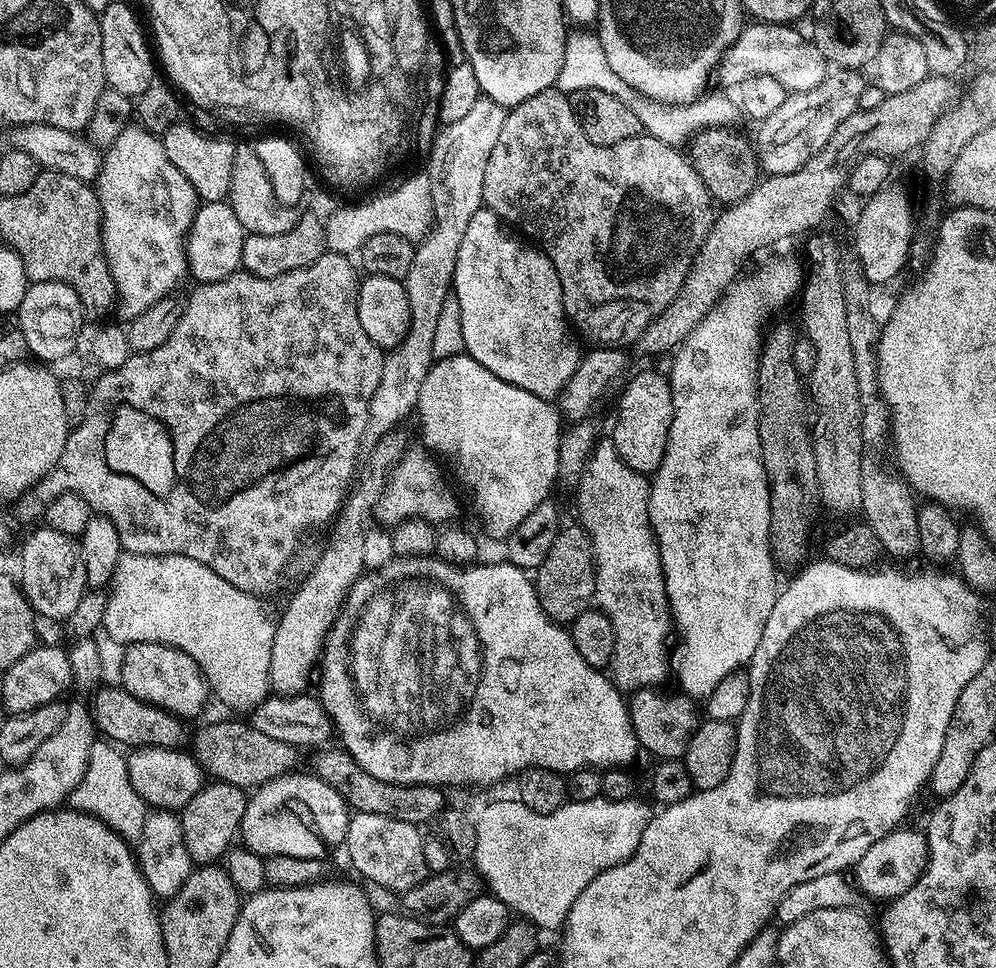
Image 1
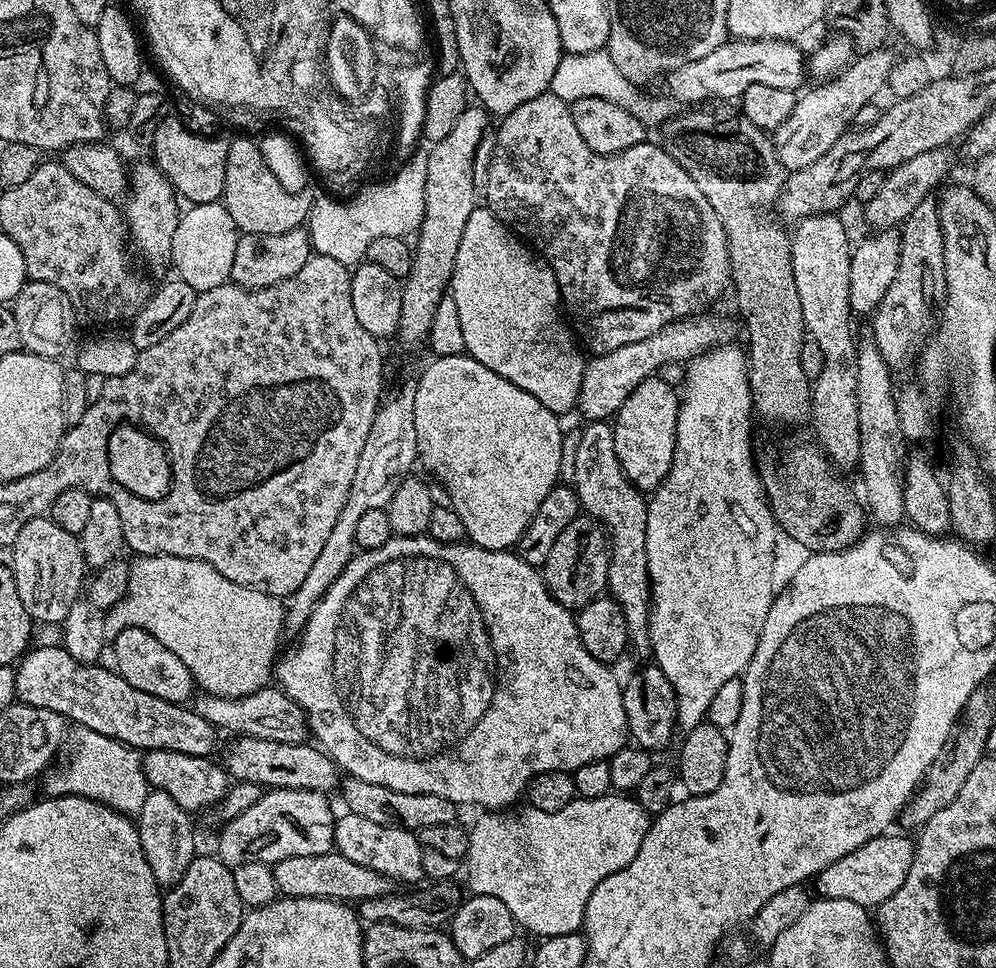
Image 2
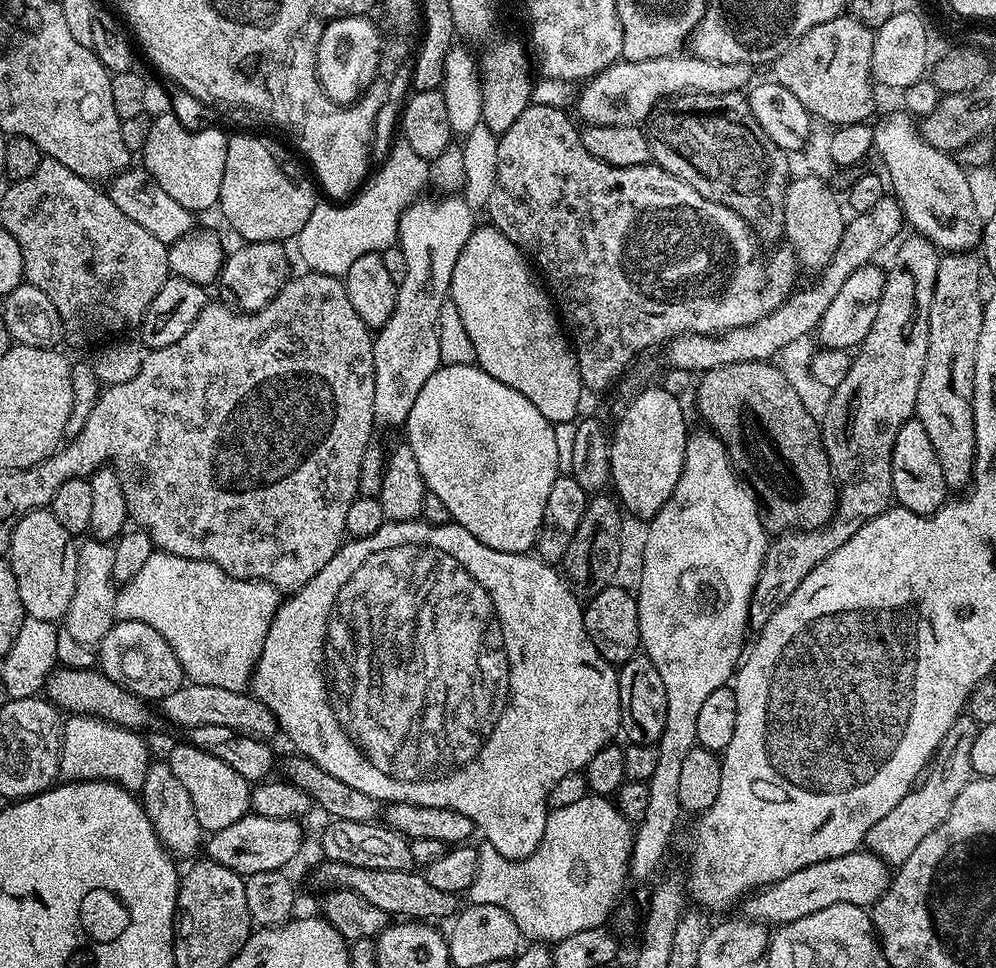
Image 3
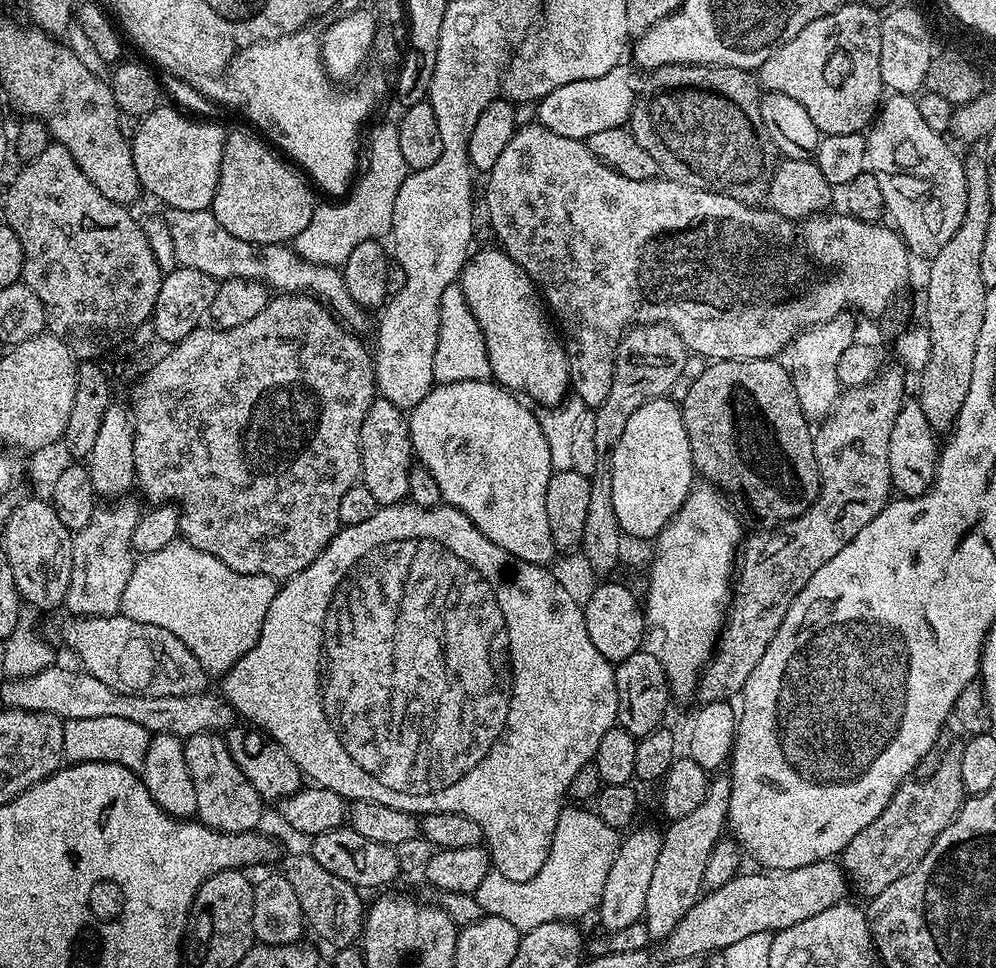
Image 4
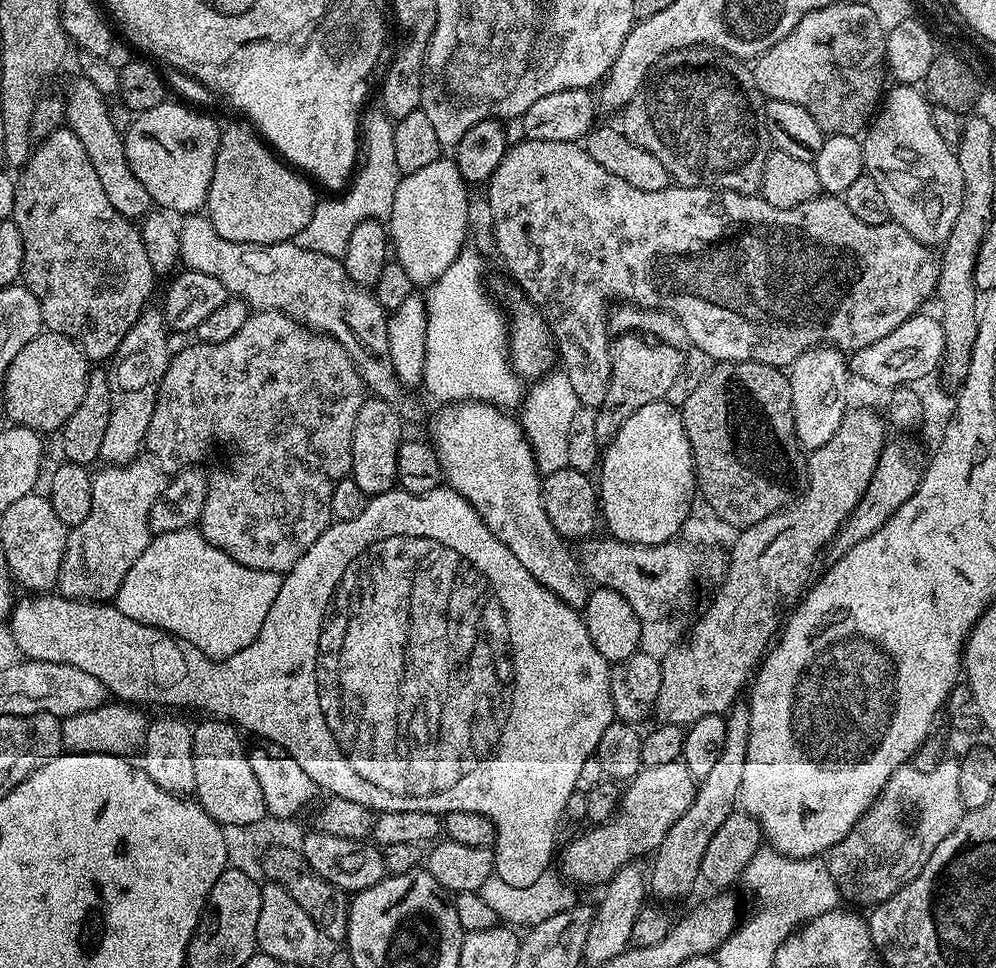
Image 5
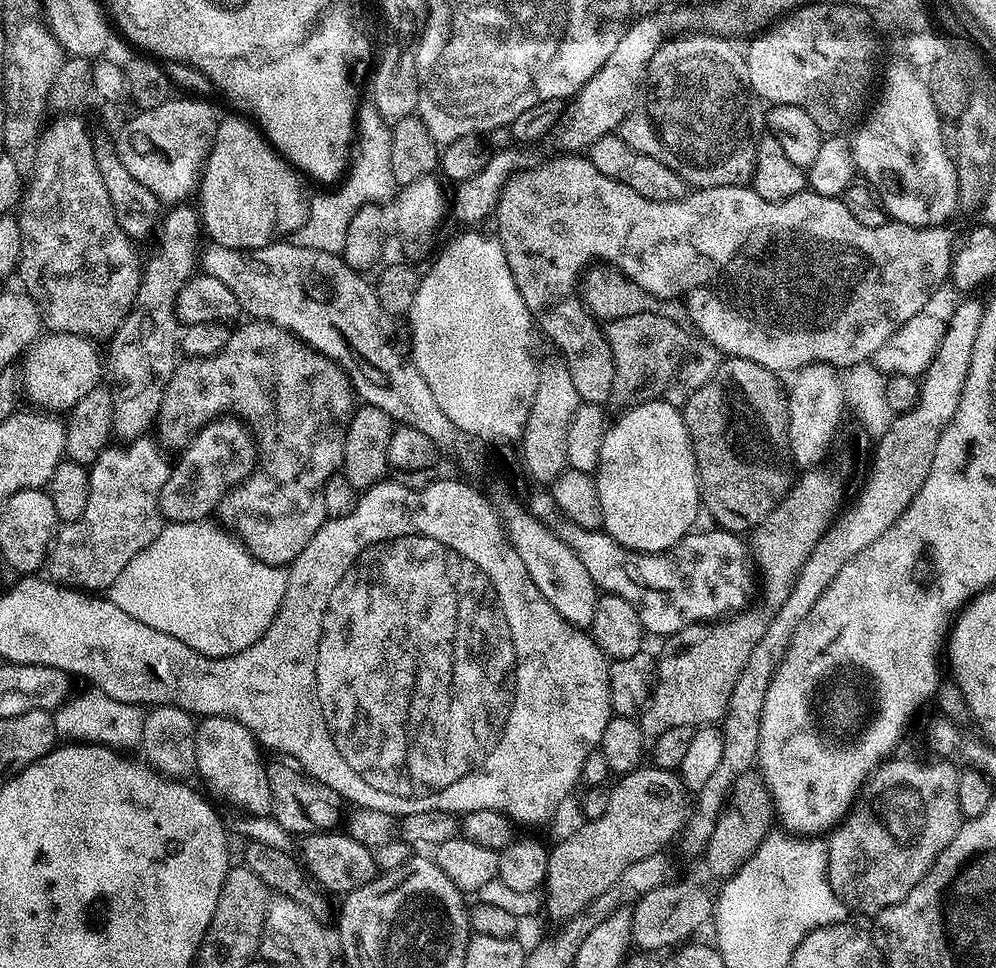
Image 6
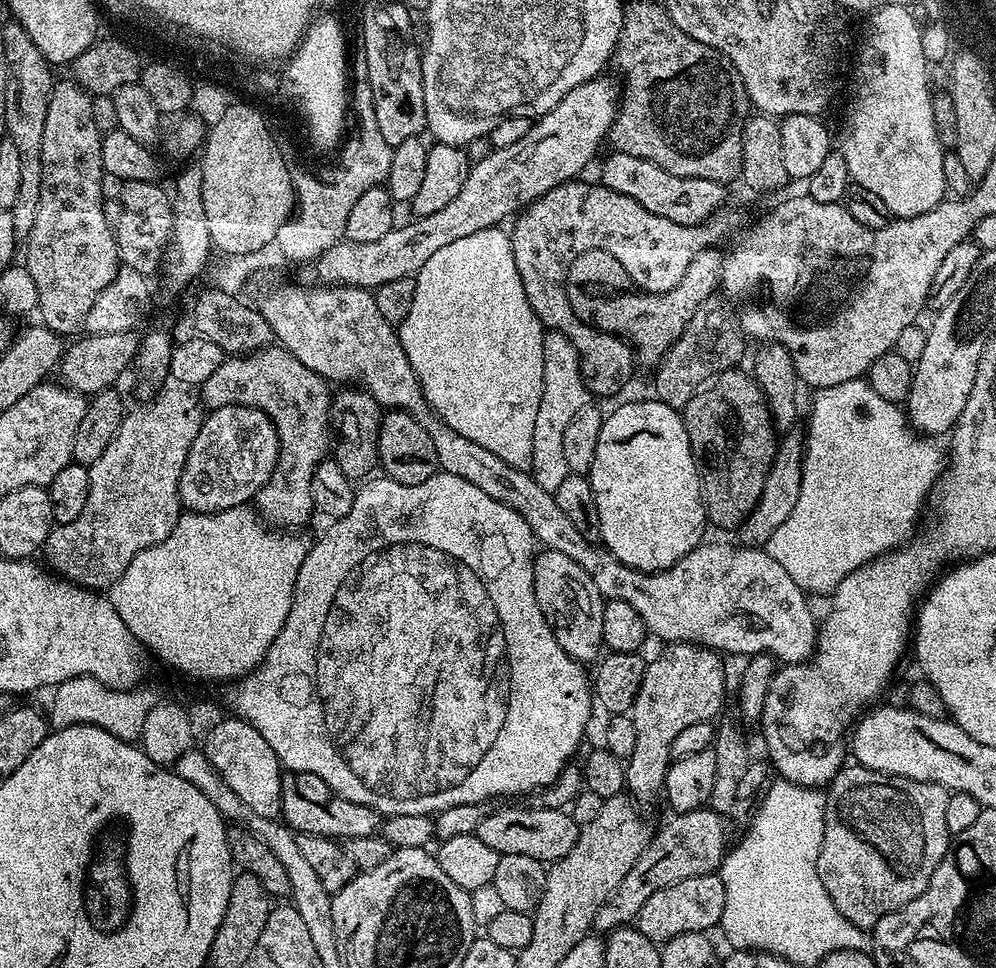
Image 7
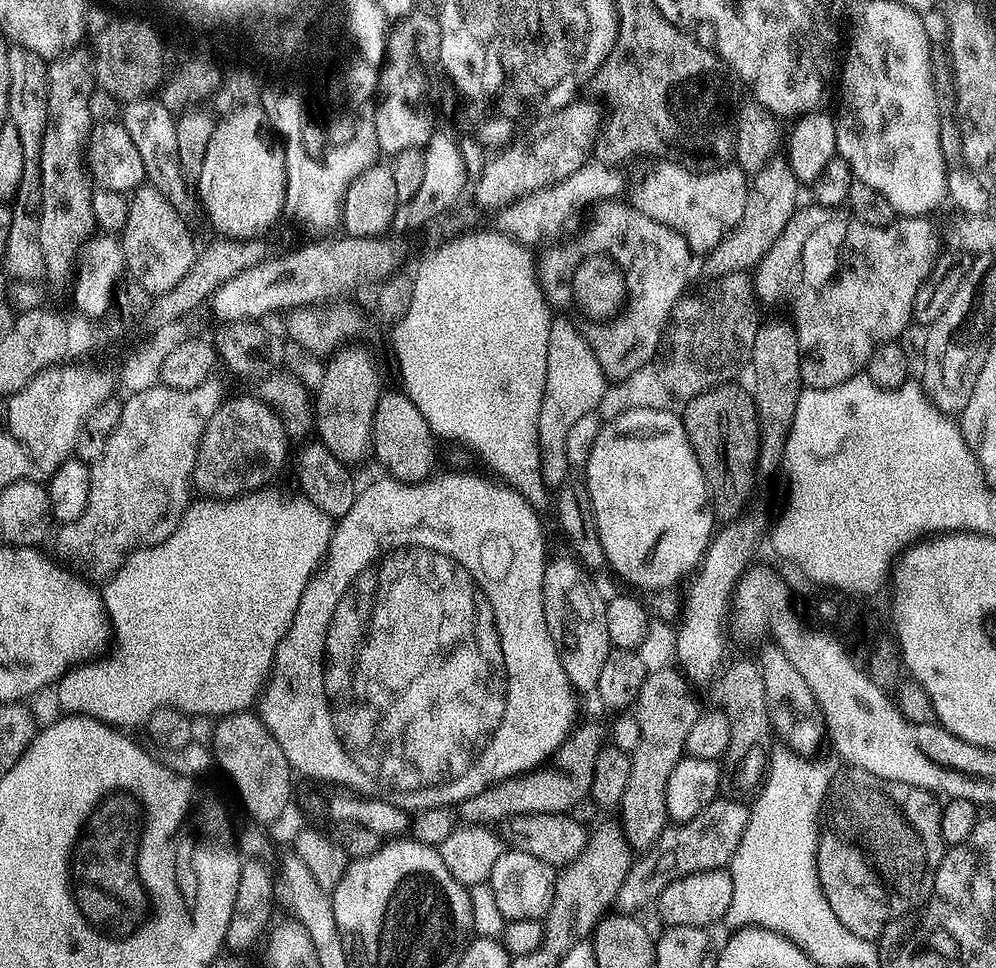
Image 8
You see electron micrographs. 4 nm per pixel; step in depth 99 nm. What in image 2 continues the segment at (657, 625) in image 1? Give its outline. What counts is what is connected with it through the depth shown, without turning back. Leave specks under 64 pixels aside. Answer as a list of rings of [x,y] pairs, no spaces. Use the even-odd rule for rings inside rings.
[[[594,420],[583,425],[584,433],[578,436],[578,454],[574,458],[574,478],[571,487],[576,489],[576,497],[580,499],[580,507],[588,516],[604,526],[611,545],[609,554],[609,572],[607,591],[613,600],[622,606],[622,614],[626,614],[628,639],[631,647],[649,647],[648,642],[648,609],[652,599],[652,587],[648,584],[648,567],[646,566],[646,514],[648,500],[645,493],[638,491],[626,478],[622,466],[618,462],[618,454],[614,454],[614,434],[612,424],[606,420]]]

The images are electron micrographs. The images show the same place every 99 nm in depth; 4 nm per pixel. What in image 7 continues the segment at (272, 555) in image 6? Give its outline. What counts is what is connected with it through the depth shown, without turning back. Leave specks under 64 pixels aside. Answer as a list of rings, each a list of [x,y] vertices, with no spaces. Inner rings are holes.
[[[269,346],[260,348],[257,352],[250,352],[242,356],[228,356],[206,378],[204,384],[199,385],[198,396],[205,409],[211,410],[237,404],[250,406],[262,410],[270,418],[274,430],[278,434],[280,453],[278,462],[274,466],[274,474],[260,487],[254,497],[254,508],[269,525],[279,526],[284,530],[296,530],[314,516],[312,499],[310,498],[310,482],[314,478],[314,470],[329,455],[330,452],[330,417],[332,415],[332,397],[334,395],[329,381],[319,376],[310,366],[302,366],[298,358],[291,356],[285,348]]]

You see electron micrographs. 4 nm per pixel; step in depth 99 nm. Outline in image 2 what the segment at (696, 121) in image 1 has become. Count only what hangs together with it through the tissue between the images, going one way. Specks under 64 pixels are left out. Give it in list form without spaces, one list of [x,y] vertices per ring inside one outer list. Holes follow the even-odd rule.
[[[605,49],[580,55],[567,53],[562,56],[558,70],[554,72],[554,78],[551,79],[549,91],[569,104],[577,101],[578,98],[605,98],[606,101],[614,102],[615,105],[630,111],[630,114],[638,118],[646,128],[663,125],[675,115],[678,108],[677,103],[671,97],[663,95],[662,97],[647,97],[639,85],[635,85],[622,75]]]

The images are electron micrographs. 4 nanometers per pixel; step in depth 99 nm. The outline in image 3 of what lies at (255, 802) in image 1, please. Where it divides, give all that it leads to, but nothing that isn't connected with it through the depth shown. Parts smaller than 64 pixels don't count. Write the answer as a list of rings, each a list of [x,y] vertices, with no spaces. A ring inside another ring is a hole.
[[[249,814],[234,822],[234,826],[226,826],[226,830],[218,830],[207,837],[207,859],[216,860],[222,866],[248,876],[262,870],[281,870],[300,852],[304,832],[298,825],[296,820],[275,820]]]

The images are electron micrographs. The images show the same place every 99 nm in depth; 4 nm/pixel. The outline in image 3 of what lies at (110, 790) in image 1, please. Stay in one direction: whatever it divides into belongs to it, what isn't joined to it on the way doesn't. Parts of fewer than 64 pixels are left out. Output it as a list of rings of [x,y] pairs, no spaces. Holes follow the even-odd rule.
[[[69,715],[64,721],[62,750],[60,751],[60,776],[65,781],[109,780],[127,792],[139,793],[146,782],[150,757],[148,744],[139,731],[101,720],[99,716]]]

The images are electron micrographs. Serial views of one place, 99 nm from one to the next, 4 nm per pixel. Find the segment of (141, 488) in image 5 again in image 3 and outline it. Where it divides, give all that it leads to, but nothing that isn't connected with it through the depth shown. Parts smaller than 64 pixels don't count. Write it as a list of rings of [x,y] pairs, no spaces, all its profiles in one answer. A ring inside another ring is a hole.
[[[95,538],[85,539],[83,543],[76,549],[78,574],[74,578],[74,598],[70,598],[70,606],[64,615],[62,628],[65,633],[68,631],[69,638],[76,644],[99,646],[102,638],[110,634],[110,630],[117,622],[118,585],[112,576],[114,574],[114,547],[111,543]]]

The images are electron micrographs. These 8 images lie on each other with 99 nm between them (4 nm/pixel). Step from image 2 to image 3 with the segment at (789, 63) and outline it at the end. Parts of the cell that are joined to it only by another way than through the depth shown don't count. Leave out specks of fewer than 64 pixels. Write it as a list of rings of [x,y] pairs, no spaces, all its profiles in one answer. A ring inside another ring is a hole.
[[[691,54],[650,58],[642,62],[621,58],[609,68],[602,69],[581,87],[585,88],[581,90],[577,100],[575,97],[574,116],[577,121],[593,124],[640,126],[652,115],[661,100],[685,92],[738,92],[749,83],[748,72],[750,68],[746,64],[710,62]]]

